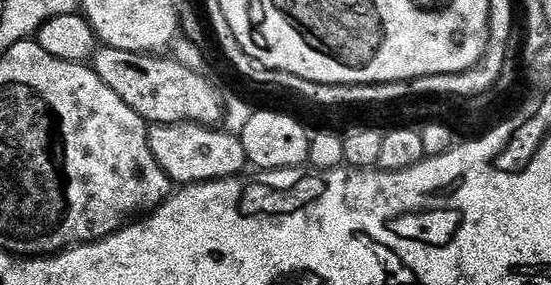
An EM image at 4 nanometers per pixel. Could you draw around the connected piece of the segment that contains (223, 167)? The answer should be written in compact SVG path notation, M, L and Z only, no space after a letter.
M157 123L148 130L147 141L153 157L157 157L157 165L161 165L172 184L208 183L244 174L248 166L242 138L219 130L223 129L200 123Z

